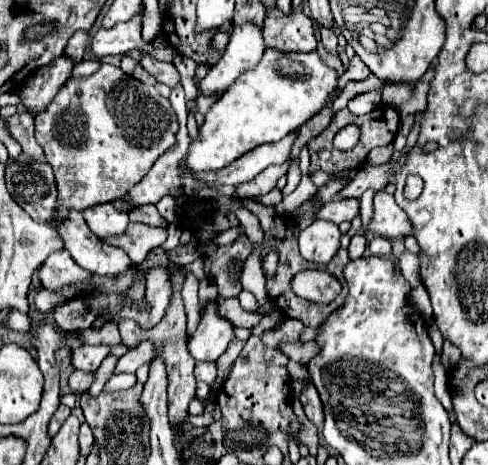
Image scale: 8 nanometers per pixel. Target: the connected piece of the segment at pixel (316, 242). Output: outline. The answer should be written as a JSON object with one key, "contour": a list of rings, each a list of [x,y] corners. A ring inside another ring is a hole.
{"contour":[[[316,219],[310,227],[300,231],[298,247],[300,255],[316,265],[326,265],[340,249],[338,225],[326,219]]]}

